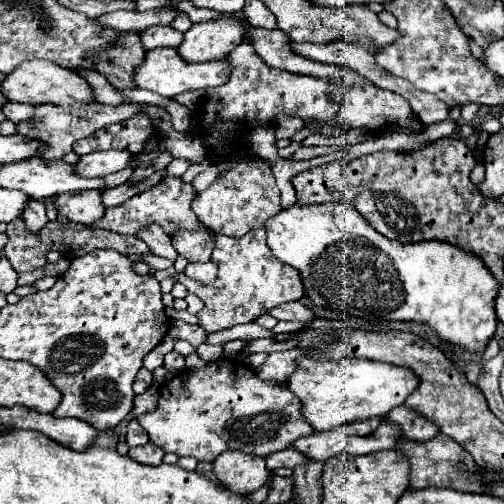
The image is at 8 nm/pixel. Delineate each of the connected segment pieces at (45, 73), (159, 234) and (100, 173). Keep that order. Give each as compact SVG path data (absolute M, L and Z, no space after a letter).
M23 61L19 69L7 75L3 81L3 93L7 93L9 101L17 103L29 103L29 105L61 105L61 107L83 107L93 103L93 91L89 83L79 75L69 69L63 69L51 61Z
M151 223L149 227L141 229L137 237L143 239L155 255L159 255L159 257L167 257L167 259L171 259L171 261L177 259L177 251L175 251L173 245L171 245L171 237L169 237L159 225Z
M97 151L97 153L89 153L83 155L75 169L79 169L81 177L105 177L111 173L117 173L121 169L125 169L131 161L131 153L129 151Z

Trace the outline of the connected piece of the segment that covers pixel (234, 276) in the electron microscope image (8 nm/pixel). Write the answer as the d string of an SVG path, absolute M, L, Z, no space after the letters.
M255 229L255 233L247 233L247 237L241 239L235 237L215 237L215 239L217 239L215 253L211 259L219 265L219 275L213 283L198 284L184 272L178 273L174 267L155 272L159 282L167 277L174 277L178 282L185 284L189 293L197 295L205 303L197 319L207 333L229 329L241 323L251 323L257 317L269 313L273 307L279 307L287 301L299 301L305 295L299 271L279 263L269 251L265 243L265 229Z

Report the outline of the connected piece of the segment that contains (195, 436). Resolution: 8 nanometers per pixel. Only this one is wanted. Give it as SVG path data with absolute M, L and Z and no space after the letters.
M217 359L203 369L183 371L183 375L161 387L157 411L141 415L137 421L147 431L151 443L165 453L191 455L197 461L213 461L231 449L265 457L313 433L313 427L301 413L301 401L287 385L261 381L253 369L233 359Z

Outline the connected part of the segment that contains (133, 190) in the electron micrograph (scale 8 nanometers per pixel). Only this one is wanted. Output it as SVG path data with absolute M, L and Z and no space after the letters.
M165 169L163 171L155 171L151 177L139 181L139 183L131 181L131 183L125 183L125 185L119 185L119 187L113 187L113 189L107 189L107 191L103 191L103 203L105 203L105 207L119 205L119 203L131 199L133 195L155 187L159 181L163 181L163 177L167 177L167 171Z

